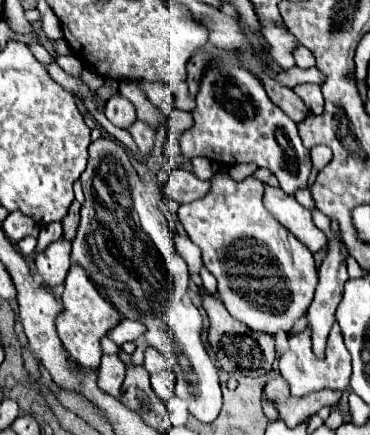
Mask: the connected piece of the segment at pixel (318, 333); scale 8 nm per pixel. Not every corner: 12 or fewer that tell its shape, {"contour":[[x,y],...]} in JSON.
{"contour":[[312,211],[330,245],[318,269],[320,283],[306,311],[312,349],[324,357],[334,311],[348,281],[346,257],[330,219]]}

